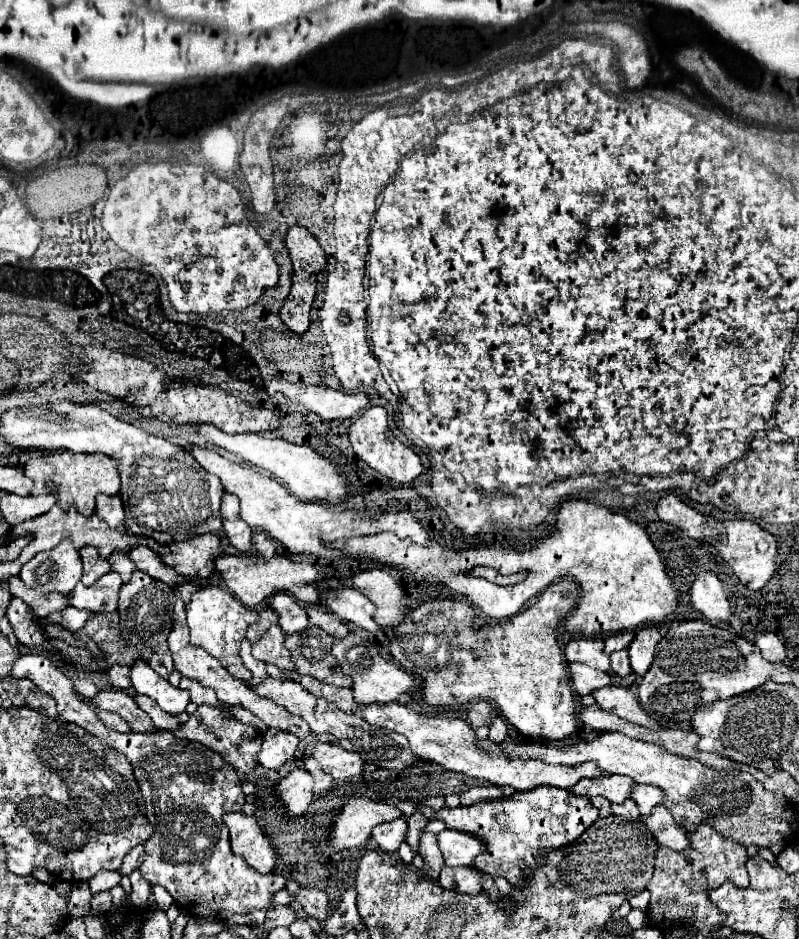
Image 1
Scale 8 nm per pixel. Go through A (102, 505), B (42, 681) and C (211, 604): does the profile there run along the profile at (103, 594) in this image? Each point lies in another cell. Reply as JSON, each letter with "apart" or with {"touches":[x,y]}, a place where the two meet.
{"A":"apart","B":"apart","C":"apart"}

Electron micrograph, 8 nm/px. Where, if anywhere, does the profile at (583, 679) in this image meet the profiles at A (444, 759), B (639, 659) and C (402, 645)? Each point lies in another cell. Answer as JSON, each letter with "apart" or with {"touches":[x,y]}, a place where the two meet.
{"A":"apart","B":"apart","C":{"touches":[570,680]}}

